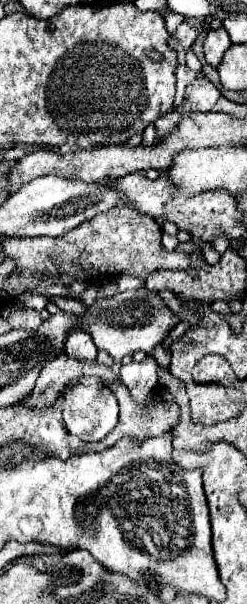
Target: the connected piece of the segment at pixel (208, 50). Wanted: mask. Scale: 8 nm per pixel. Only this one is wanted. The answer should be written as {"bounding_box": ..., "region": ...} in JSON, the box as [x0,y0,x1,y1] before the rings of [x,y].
{"bounding_box":[203,26,231,66],"region":[[[221,26],[217,30],[209,30],[207,38],[205,38],[205,44],[203,44],[203,50],[205,50],[205,60],[211,64],[211,66],[219,66],[225,50],[231,46],[231,40],[229,40],[229,34],[227,30]]]}

